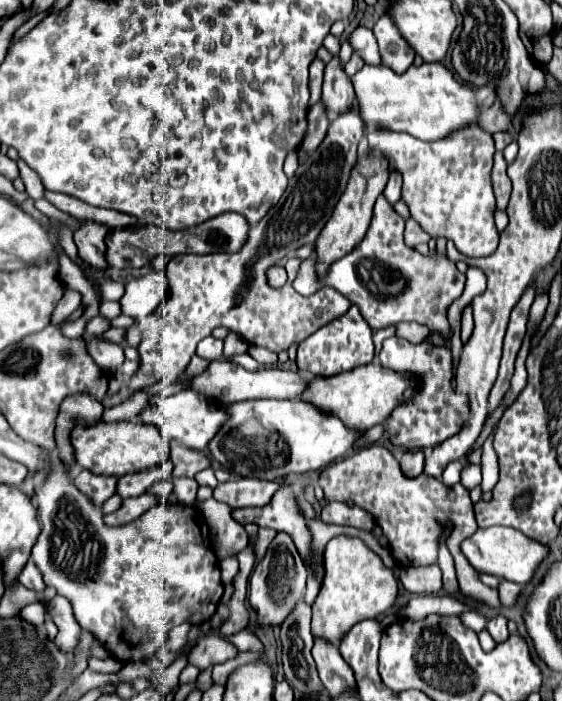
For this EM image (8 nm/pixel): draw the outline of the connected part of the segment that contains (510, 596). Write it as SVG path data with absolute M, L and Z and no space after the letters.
M503 582L499 584L499 596L501 596L501 604L505 608L513 608L521 596L521 586L513 584L513 582Z

